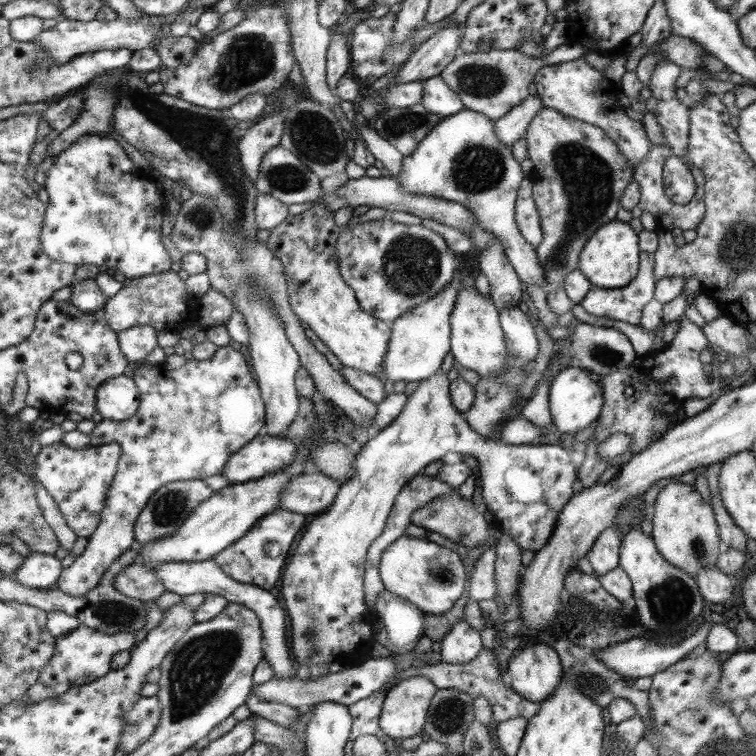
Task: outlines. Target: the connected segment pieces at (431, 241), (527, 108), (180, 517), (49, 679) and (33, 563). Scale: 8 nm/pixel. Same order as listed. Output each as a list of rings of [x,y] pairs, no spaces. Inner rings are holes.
[[[387,217],[359,223],[350,229],[344,227],[338,237],[337,248],[342,278],[350,288],[354,289],[361,307],[380,320],[392,322],[400,319],[405,312],[442,292],[450,280],[458,274],[456,254],[448,248],[440,234],[436,234],[422,224],[406,225],[396,223]]]
[[[529,95],[522,103],[515,106],[508,114],[493,122],[493,131],[497,139],[508,148],[514,142],[525,138],[525,132],[535,114],[543,107],[538,97]]]
[[[185,480],[165,484],[146,505],[135,527],[136,543],[145,546],[149,542],[156,542],[165,536],[174,534],[188,519],[192,512],[216,492],[208,487],[205,480]]]
[[[82,625],[59,640],[54,658],[42,672],[38,684],[32,686],[30,692],[26,693],[26,701],[39,703],[50,698],[58,698],[73,688],[82,688],[104,678],[110,674],[110,663],[114,654],[122,650],[129,650],[135,642],[135,637],[130,632],[106,634],[95,628]]]
[[[34,552],[14,576],[26,586],[52,589],[58,586],[64,571],[62,559],[57,558],[55,554]]]

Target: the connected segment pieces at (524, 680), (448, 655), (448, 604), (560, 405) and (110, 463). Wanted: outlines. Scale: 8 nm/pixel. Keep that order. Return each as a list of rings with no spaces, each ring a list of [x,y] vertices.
[[[536,642],[525,644],[518,651],[507,668],[512,678],[511,690],[535,703],[548,700],[564,675],[559,654],[554,648]]]
[[[465,620],[457,622],[441,642],[441,660],[448,664],[473,662],[484,648],[480,633]]]
[[[407,534],[392,542],[382,553],[379,571],[385,590],[395,596],[406,598],[428,614],[448,612],[464,594],[467,582],[459,554],[429,540]]]
[[[566,366],[550,386],[550,413],[553,417],[553,429],[566,435],[576,435],[580,430],[588,428],[596,418],[599,418],[600,408],[605,406],[605,394],[598,379],[590,372],[582,370],[579,366]]]
[[[61,441],[43,446],[37,456],[39,481],[55,497],[70,528],[82,538],[90,539],[101,527],[120,460],[121,448],[117,443],[75,449]]]

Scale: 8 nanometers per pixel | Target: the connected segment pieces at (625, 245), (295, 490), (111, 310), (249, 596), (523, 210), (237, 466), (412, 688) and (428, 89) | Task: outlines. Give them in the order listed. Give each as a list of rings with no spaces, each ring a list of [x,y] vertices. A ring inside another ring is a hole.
[[[613,220],[604,227],[599,228],[585,244],[580,254],[580,269],[592,286],[614,289],[629,286],[638,274],[638,234],[628,226],[628,222]]]
[[[317,471],[314,474],[303,473],[282,491],[280,509],[300,515],[322,514],[334,503],[341,484],[330,475]]]
[[[170,270],[126,281],[113,297],[108,298],[106,310],[111,327],[118,333],[135,326],[148,325],[157,333],[162,330],[180,333],[198,322],[201,304],[188,291],[185,280],[176,271]]]
[[[213,559],[198,562],[165,562],[157,564],[153,571],[155,575],[163,582],[168,591],[176,592],[181,597],[189,594],[210,593],[223,596],[230,603],[240,603],[248,606],[254,613],[257,613],[261,620],[264,640],[262,644],[265,650],[265,659],[274,669],[275,676],[280,678],[293,679],[297,675],[296,662],[292,658],[290,645],[286,640],[286,627],[284,622],[284,610],[280,607],[280,602],[265,588],[242,584],[230,578],[216,564]]]
[[[531,176],[521,180],[521,188],[517,192],[516,219],[521,232],[536,250],[544,238],[541,227],[541,215],[533,196],[533,181]]]
[[[257,436],[226,461],[223,476],[230,484],[242,484],[273,475],[293,463],[297,448],[288,439]]]
[[[422,674],[394,684],[386,692],[381,710],[382,732],[394,740],[420,734],[436,691],[433,681]]]
[[[441,75],[423,81],[423,107],[439,117],[452,116],[465,109],[461,96],[446,84]]]

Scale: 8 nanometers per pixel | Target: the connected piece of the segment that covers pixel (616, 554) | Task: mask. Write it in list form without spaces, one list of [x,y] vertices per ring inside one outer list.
[[[615,526],[605,528],[598,535],[587,555],[595,576],[602,576],[620,566],[621,537]]]

